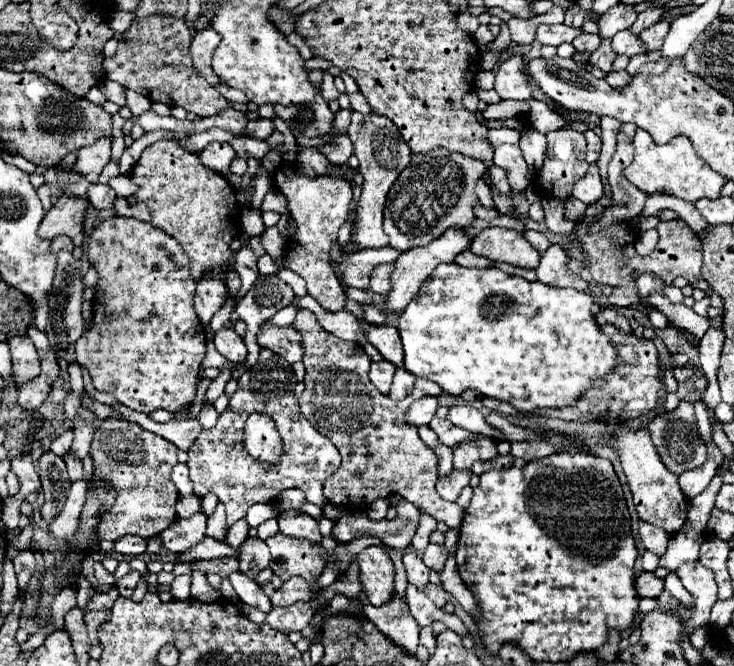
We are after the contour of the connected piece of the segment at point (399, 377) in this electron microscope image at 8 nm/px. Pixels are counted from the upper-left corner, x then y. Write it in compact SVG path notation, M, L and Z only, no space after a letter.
M396 368L396 374L394 374L394 382L392 382L392 388L390 388L390 398L392 400L404 400L410 392L412 392L412 386L414 386L414 376L410 376L410 372L406 372L404 368Z

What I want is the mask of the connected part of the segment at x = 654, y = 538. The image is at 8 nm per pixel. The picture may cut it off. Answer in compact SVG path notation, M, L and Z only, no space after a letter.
M640 522L640 538L642 538L642 544L646 546L646 550L662 556L668 548L668 540L670 540L670 534L654 524L648 524L648 522Z

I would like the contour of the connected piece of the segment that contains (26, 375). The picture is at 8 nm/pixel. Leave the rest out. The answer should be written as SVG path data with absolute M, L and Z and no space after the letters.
M14 336L8 340L10 352L12 352L12 376L14 384L24 384L38 376L40 372L40 360L34 344L28 340L28 336Z

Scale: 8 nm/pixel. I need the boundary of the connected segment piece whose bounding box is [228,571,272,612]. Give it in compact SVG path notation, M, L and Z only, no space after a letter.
M239 571L232 573L228 579L241 602L248 604L248 606L254 606L254 608L258 608L262 612L270 612L272 610L270 598L262 592L262 588L254 580Z

